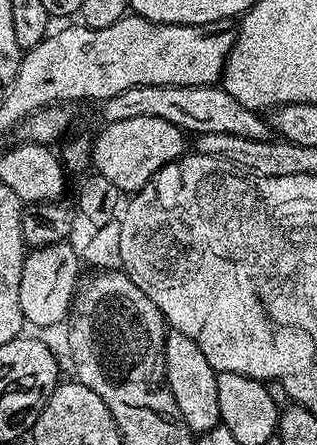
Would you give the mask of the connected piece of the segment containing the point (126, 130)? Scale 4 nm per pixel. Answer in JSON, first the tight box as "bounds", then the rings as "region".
{"bounds":[90,116,187,196],"region":[[[135,116],[132,120],[106,122],[98,135],[93,135],[90,161],[100,176],[105,176],[111,184],[126,196],[133,196],[164,164],[175,162],[187,153],[187,135],[176,124],[168,124],[160,116]]]}

